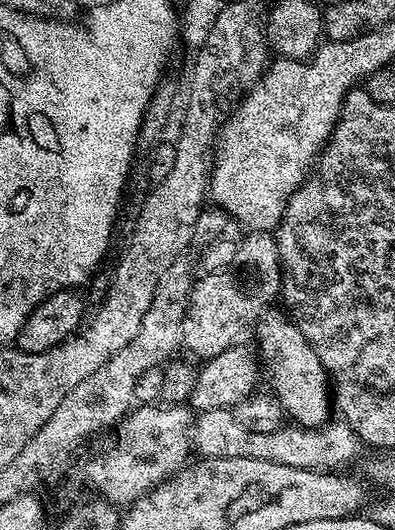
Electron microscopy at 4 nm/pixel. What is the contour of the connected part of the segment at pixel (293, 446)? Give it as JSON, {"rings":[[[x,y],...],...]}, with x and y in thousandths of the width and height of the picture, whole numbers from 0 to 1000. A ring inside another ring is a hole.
{"rings":[[[585,768],[522,774],[494,787],[486,834],[509,862],[663,864],[663,872],[714,872],[714,879],[861,887],[889,868],[901,868],[916,849],[914,830],[891,806],[851,789],[818,804],[762,804],[747,796],[722,798],[716,808],[684,819],[653,819],[613,804]]]}

